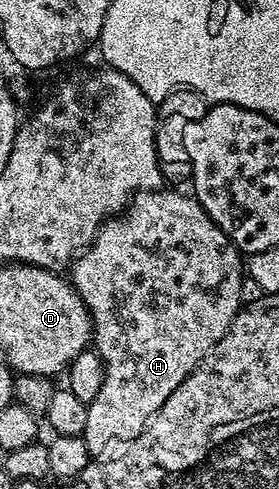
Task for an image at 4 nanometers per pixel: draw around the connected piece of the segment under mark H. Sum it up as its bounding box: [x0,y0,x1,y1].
[70,188,246,455]

